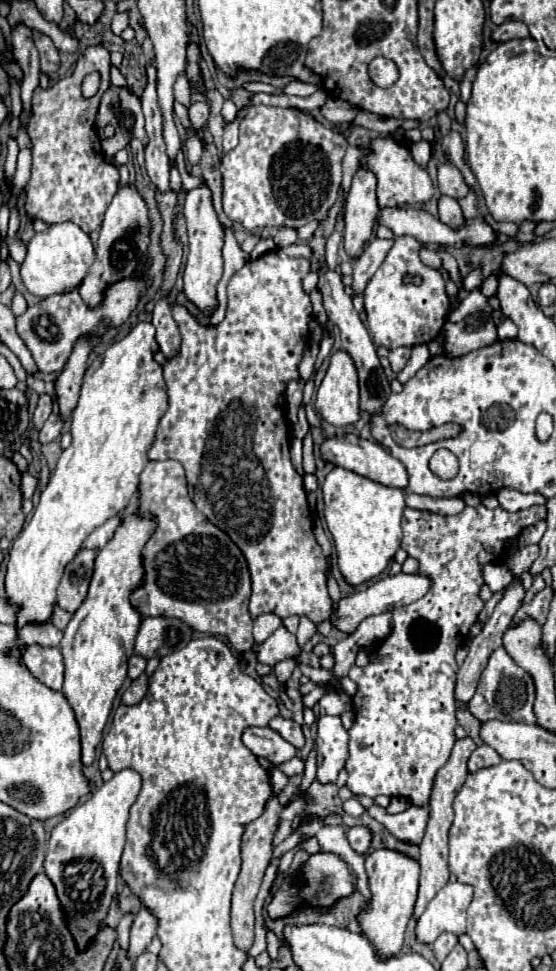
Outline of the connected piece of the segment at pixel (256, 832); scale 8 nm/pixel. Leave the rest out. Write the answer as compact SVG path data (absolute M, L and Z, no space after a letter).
M272 795L266 803L264 813L256 821L248 823L242 835L242 871L238 875L238 881L232 893L232 935L234 935L234 945L242 951L248 951L254 943L254 899L272 857L272 837L278 825L280 811L282 811L282 805L278 803L278 795Z

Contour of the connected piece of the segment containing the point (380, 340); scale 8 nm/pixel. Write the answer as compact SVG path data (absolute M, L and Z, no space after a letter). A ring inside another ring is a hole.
M404 235L404 237L396 237L394 239L394 245L392 249L388 251L384 263L380 265L380 269L374 273L374 277L370 279L366 291L364 291L364 309L366 309L366 317L368 317L368 331L374 339L376 345L382 345L386 349L398 349L398 347L414 347L416 343L422 345L422 343L430 343L438 337L438 333L442 331L446 319L448 319L448 313L450 313L450 299L444 291L444 279L442 279L442 273L424 265L418 257L418 251L420 251L422 243L416 241L414 237L410 235ZM410 275L410 277L420 277L422 281L418 285L414 283L404 283L402 279Z

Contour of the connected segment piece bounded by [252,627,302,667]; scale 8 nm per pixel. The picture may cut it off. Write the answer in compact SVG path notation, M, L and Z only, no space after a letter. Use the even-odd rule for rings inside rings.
M278 627L266 641L254 643L252 651L256 653L258 663L266 663L274 667L278 661L298 657L302 649L298 647L296 637L286 627Z

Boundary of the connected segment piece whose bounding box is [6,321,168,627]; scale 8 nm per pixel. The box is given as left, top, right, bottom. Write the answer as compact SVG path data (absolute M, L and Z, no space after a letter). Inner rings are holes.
M142 321L130 329L130 333L112 343L102 355L92 361L88 367L80 391L78 405L72 413L72 445L62 451L58 465L40 493L40 501L20 535L14 539L10 549L8 573L6 573L6 595L10 603L20 607L18 627L26 623L48 623L50 613L56 601L56 587L64 573L64 567L76 557L82 541L104 521L124 511L130 497L138 489L138 477L148 463L146 451L150 449L156 427L166 411L168 393L162 377L162 367L154 361L158 343L154 339L156 327L148 321Z

